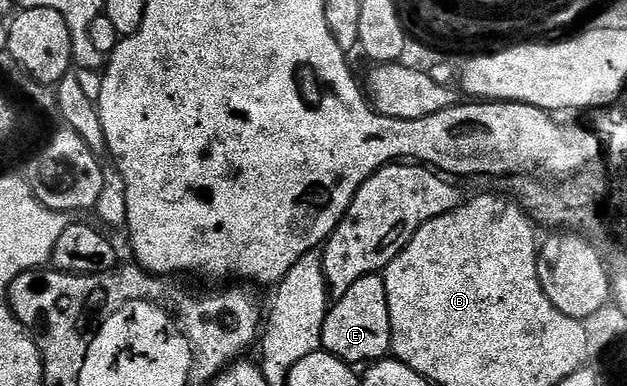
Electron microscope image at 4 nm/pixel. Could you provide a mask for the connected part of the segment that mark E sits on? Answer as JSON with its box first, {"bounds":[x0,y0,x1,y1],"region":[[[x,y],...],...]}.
{"bounds":[320,276,392,367],"region":[[[383,276],[360,277],[346,295],[331,302],[320,340],[323,352],[348,362],[353,367],[383,361],[392,351],[390,307],[386,303]]]}

